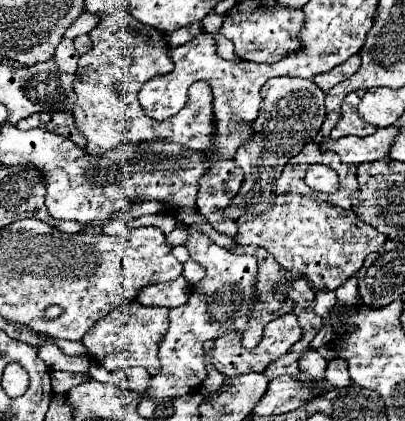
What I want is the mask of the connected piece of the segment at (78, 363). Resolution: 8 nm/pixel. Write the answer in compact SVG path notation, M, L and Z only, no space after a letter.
M46 342L44 346L38 346L38 356L52 368L52 370L64 370L64 372L82 372L86 374L90 370L88 358L70 358L66 356L58 346L52 342Z

